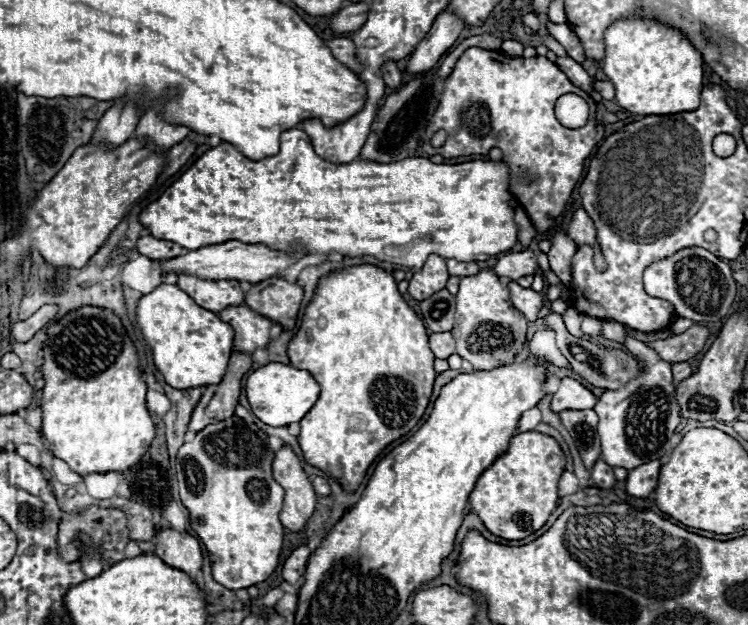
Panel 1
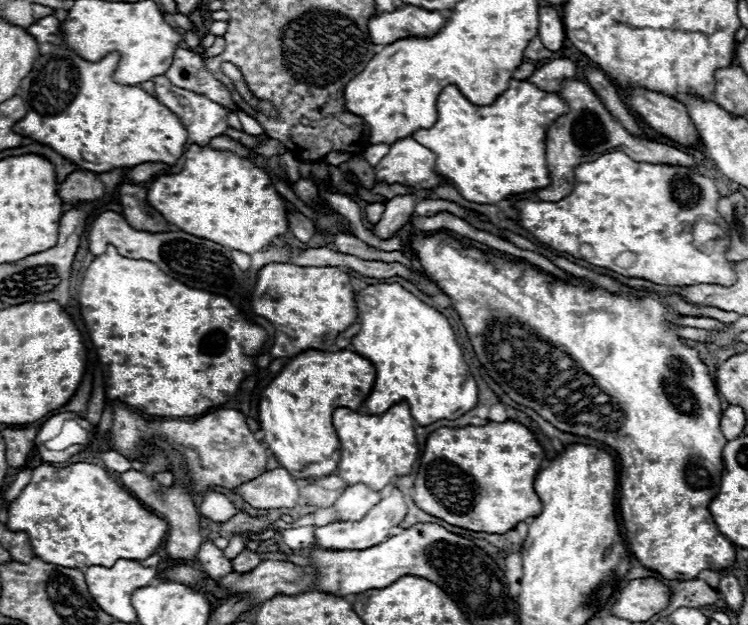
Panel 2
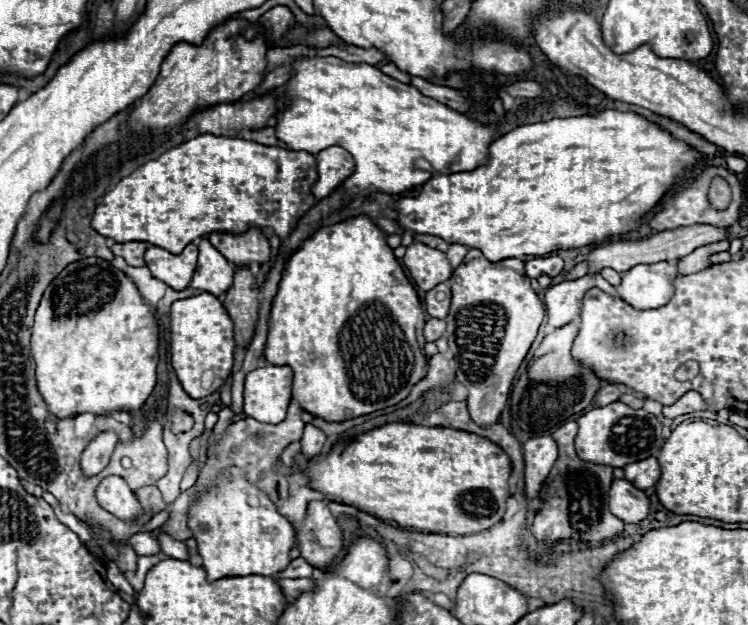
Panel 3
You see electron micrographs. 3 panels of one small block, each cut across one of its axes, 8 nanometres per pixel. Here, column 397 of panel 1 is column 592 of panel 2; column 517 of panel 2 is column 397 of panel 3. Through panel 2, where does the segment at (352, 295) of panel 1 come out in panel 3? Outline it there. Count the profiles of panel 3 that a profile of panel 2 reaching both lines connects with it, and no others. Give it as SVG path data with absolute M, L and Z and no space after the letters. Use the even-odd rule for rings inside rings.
M354 216L354 218L348 218L348 220L338 222L334 226L320 228L312 238L308 238L288 258L288 262L282 270L278 292L272 300L272 310L270 310L270 318L268 318L268 340L266 340L266 346L264 346L264 356L274 366L290 366L294 370L292 396L294 396L294 400L300 402L300 406L306 412L310 412L318 418L324 418L328 422L342 422L342 420L350 420L350 418L370 414L374 410L382 410L386 406L398 404L402 398L406 398L410 394L412 386L418 384L426 376L428 360L422 352L422 348L426 344L426 340L422 336L424 324L426 324L426 312L422 310L420 298L418 298L414 286L410 284L410 280L406 278L402 266L398 264L392 248L386 244L386 234L368 216Z

